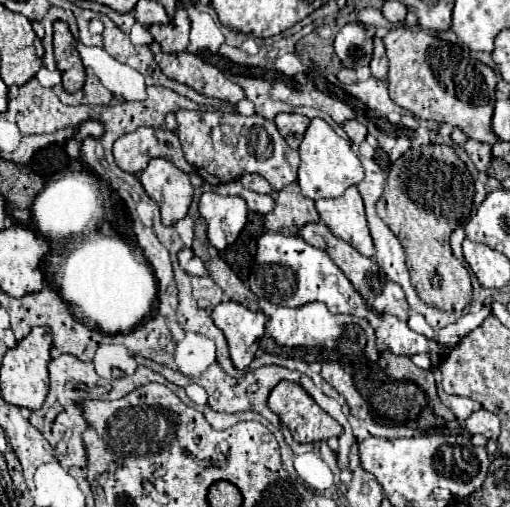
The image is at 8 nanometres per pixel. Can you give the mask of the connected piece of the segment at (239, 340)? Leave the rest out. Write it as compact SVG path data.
M223 301L213 309L211 319L227 339L233 365L241 371L247 369L255 357L255 345L265 333L265 313L249 311L235 301Z

